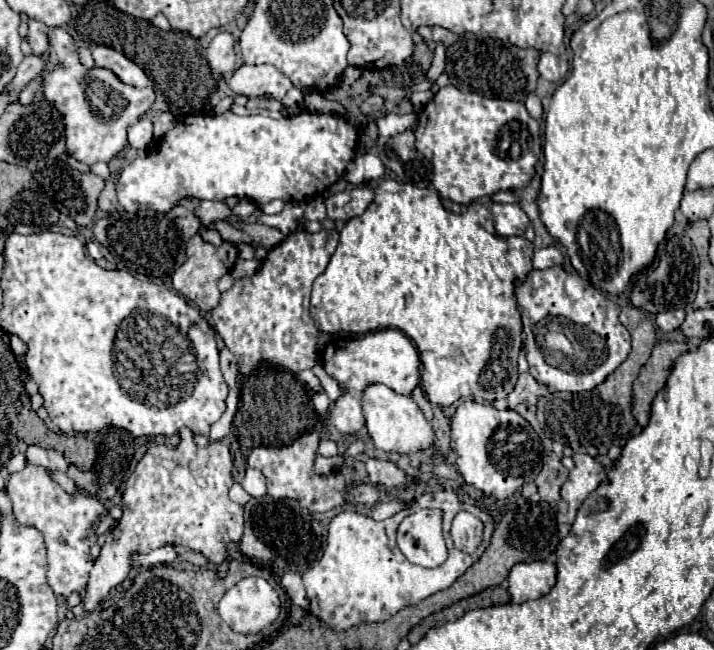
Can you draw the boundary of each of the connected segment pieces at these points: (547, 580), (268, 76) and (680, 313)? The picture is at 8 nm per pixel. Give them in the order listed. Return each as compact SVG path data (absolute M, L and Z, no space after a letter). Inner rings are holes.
M520 562L508 574L512 604L524 604L550 592L556 582L556 566L548 562Z
M244 64L232 74L228 86L234 94L244 94L244 96L272 94L276 100L282 100L284 94L292 88L292 82L284 78L270 64L262 64L262 66Z
M672 310L672 312L660 312L656 314L656 324L660 326L662 332L672 332L678 330L680 324L684 322L686 312L684 310Z

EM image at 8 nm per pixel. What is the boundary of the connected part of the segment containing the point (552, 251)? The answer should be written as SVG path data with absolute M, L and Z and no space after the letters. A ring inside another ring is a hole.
M546 246L546 248L540 248L534 252L534 268L538 270L544 270L544 268L550 268L550 266L556 266L556 264L562 264L566 260L564 252L558 248L558 246Z

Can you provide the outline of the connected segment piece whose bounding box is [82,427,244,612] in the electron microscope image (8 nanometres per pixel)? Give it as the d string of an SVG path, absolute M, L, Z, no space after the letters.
M187 427L179 430L180 443L176 448L168 446L150 446L142 460L136 464L134 472L126 480L126 490L120 500L122 518L116 522L116 526L106 536L100 556L94 560L92 572L90 572L86 586L86 596L82 598L84 609L93 612L100 606L100 600L120 582L128 578L130 572L130 554L140 552L148 554L156 548L162 548L166 544L172 546L186 546L190 550L202 552L210 564L220 564L226 558L226 544L238 542L242 538L244 530L244 518L242 518L242 506L234 504L228 498L228 490L234 484L232 480L232 454L228 450L226 442L210 442L206 448L198 448L194 442L194 436Z

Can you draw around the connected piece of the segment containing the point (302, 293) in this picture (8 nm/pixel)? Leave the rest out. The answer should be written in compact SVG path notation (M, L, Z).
M322 228L316 234L306 230L294 230L268 252L268 256L262 260L262 266L256 270L254 276L236 280L234 286L220 296L218 306L212 308L210 312L212 326L220 334L224 346L236 356L238 372L242 376L252 374L260 366L278 366L292 372L294 376L300 374L302 370L314 368L318 328L314 326L314 320L310 316L310 292L312 292L312 282L316 280L316 276L320 276L326 270L336 246L338 246L336 230Z

